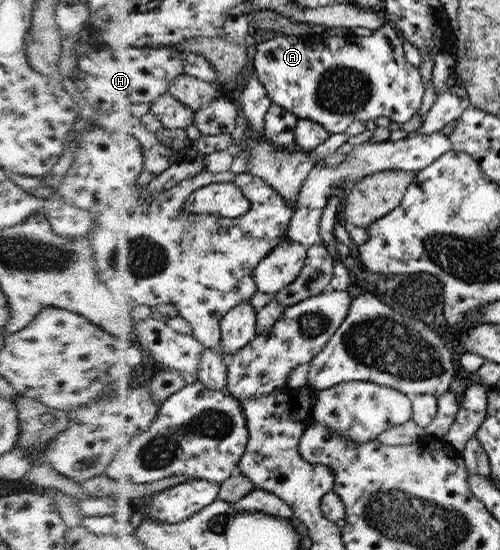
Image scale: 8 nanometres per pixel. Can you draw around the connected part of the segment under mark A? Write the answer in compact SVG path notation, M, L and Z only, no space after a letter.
M390 22L372 31L370 36L359 36L355 30L347 36L335 40L334 50L322 40L319 33L309 36L280 35L261 41L254 57L255 74L269 90L269 96L275 104L296 113L300 119L309 119L322 124L333 135L348 133L348 129L359 121L375 120L384 116L390 123L404 125L420 111L424 100L424 84L421 70L404 58L402 40Z

